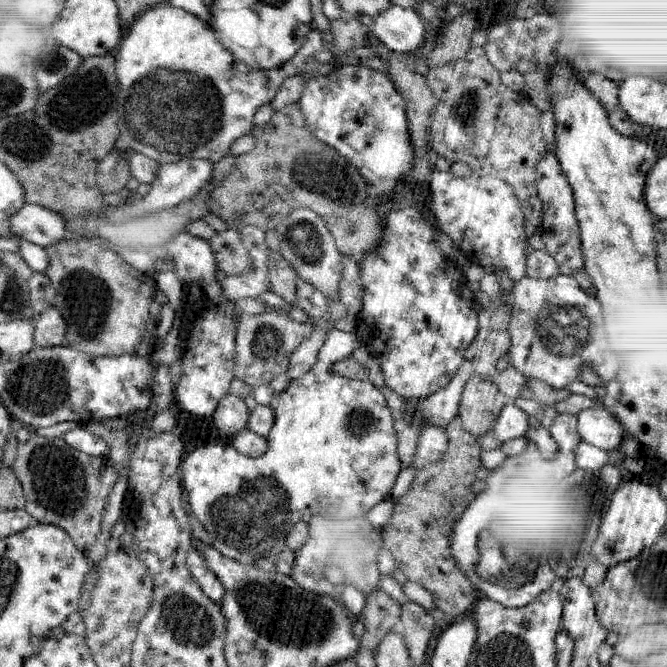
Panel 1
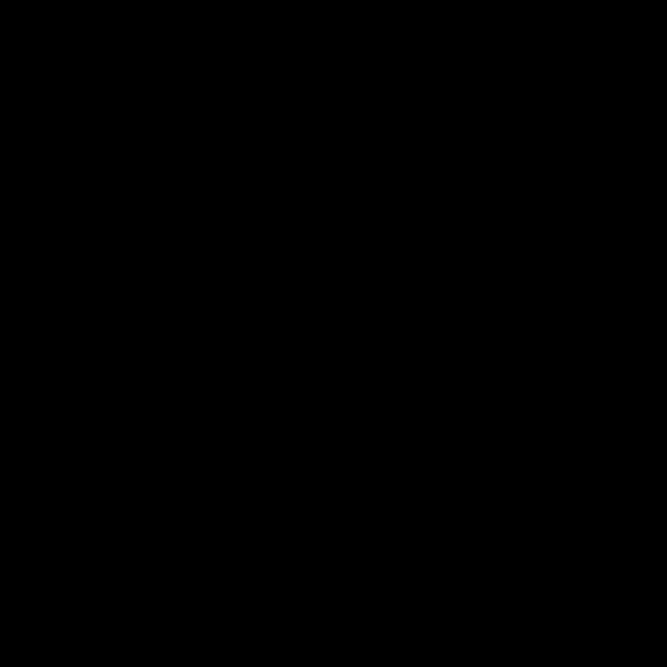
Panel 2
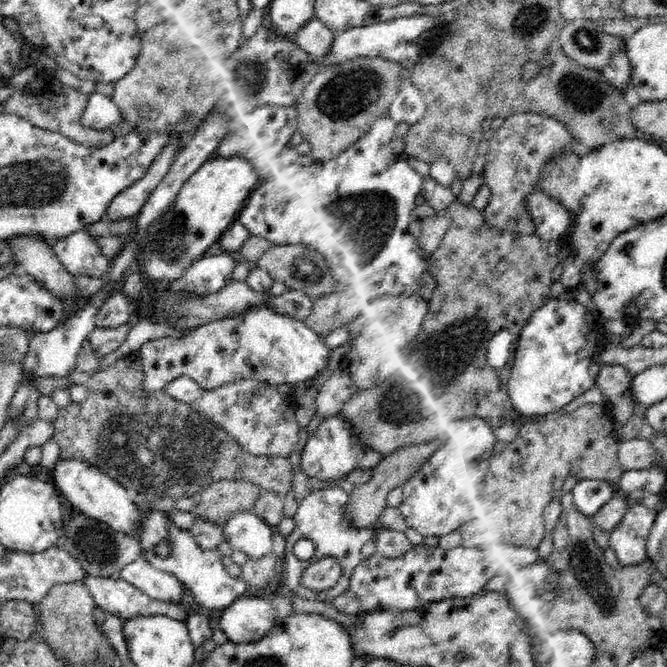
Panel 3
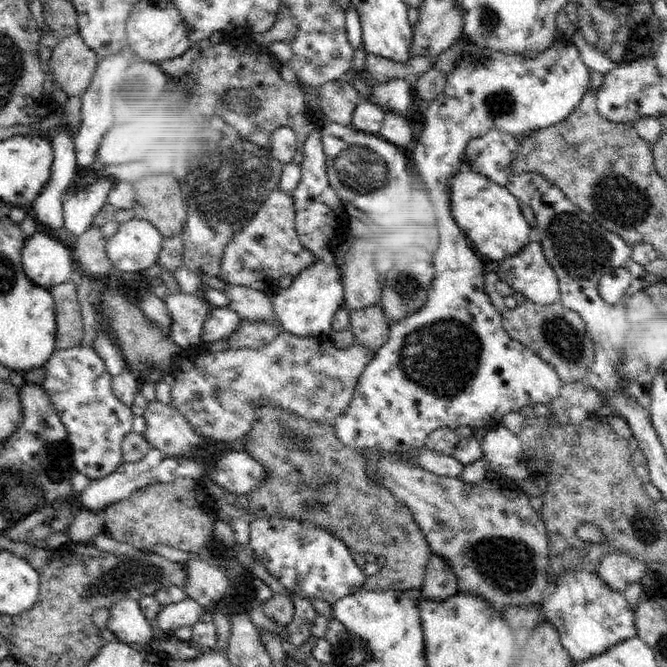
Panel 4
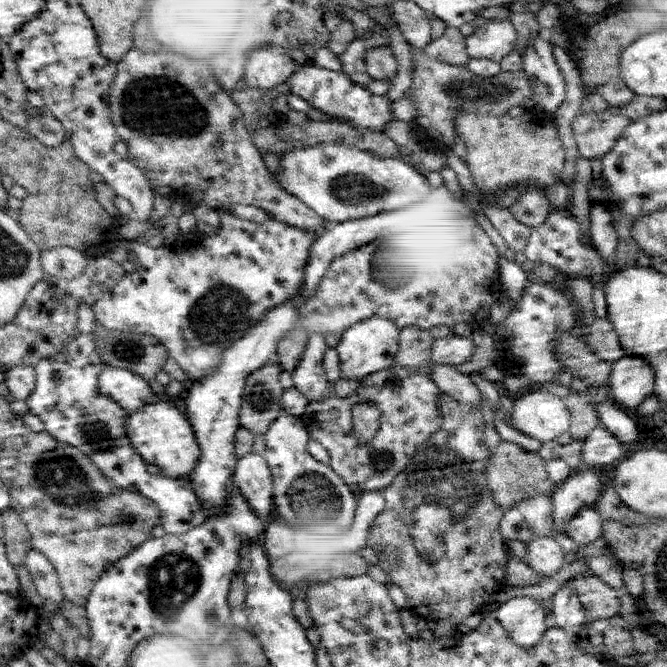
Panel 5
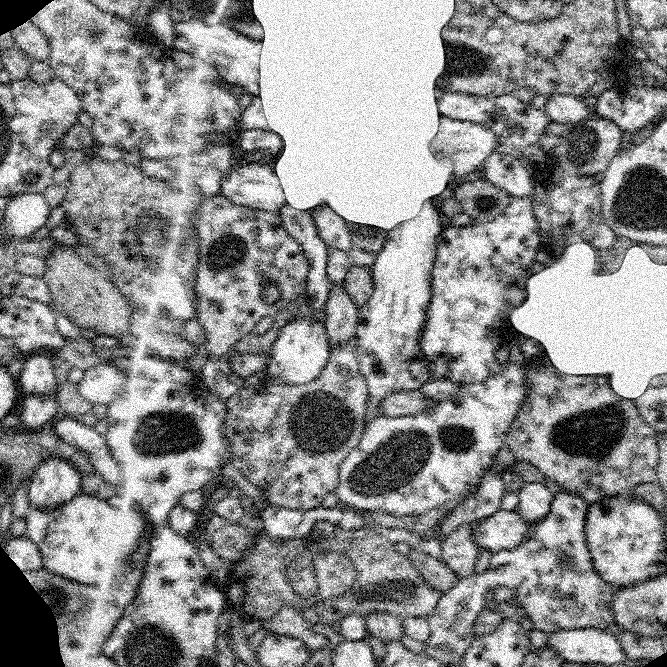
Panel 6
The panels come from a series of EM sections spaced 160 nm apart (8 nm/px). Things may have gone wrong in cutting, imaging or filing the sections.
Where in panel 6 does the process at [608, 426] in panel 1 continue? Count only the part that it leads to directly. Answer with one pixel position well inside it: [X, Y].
[55, 481]

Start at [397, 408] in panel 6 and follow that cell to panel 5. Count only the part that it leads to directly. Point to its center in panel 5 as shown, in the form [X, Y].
[184, 132]

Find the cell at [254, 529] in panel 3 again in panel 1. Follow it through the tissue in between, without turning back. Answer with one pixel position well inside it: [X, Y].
[513, 423]

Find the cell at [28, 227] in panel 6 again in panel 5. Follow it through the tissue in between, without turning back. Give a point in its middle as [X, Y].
[524, 620]

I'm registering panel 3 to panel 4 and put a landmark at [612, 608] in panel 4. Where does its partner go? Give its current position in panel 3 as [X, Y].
[605, 49]

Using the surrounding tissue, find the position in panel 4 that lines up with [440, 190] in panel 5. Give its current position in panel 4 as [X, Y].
[222, 473]

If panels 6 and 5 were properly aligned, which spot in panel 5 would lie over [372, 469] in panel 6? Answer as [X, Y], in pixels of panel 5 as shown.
[378, 195]

